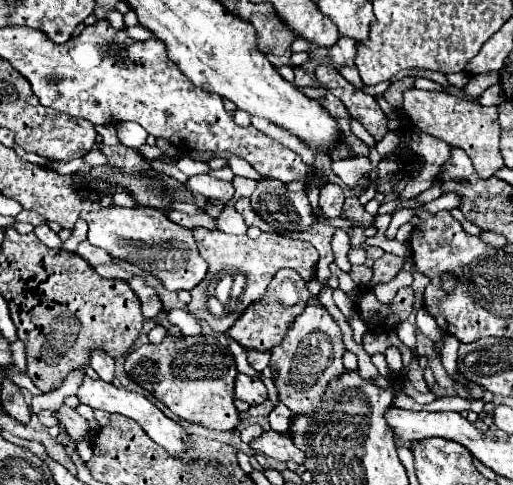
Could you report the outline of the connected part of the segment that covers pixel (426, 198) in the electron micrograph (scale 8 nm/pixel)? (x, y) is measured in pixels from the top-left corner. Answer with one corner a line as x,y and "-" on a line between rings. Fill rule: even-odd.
435,179
429,189
424,191
424,193
421,193
420,195
414,197
413,199
416,201
420,201
421,203
427,203
437,199
441,195
442,195
442,190
440,182
437,179

